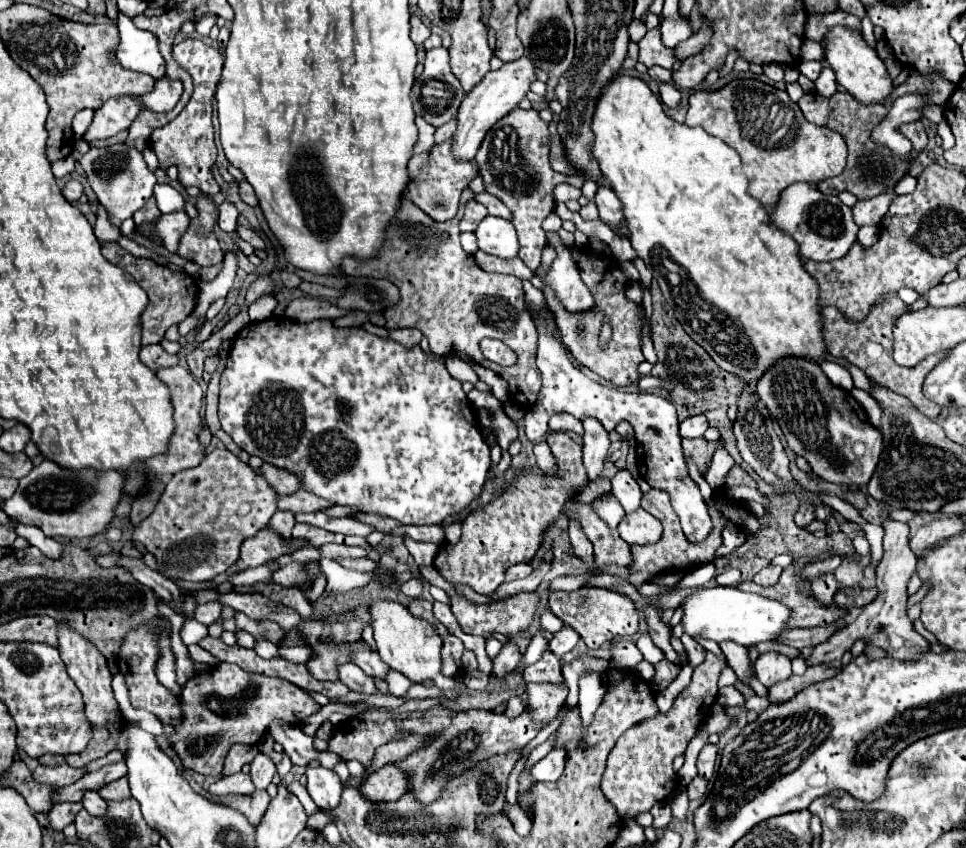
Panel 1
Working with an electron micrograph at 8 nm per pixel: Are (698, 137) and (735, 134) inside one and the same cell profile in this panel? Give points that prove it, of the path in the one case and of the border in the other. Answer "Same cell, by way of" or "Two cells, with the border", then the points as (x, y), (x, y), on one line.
Two cells, with the border (685, 123), (690, 127), (702, 126), (713, 136), (722, 138), (725, 144), (728, 144), (739, 153), (742, 171), (748, 180), (748, 193), (766, 208)

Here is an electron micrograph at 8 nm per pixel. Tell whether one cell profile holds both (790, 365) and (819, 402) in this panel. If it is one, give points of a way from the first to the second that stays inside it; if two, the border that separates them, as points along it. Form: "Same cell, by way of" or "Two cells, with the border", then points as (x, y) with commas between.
Same cell, by way of (805, 382)

